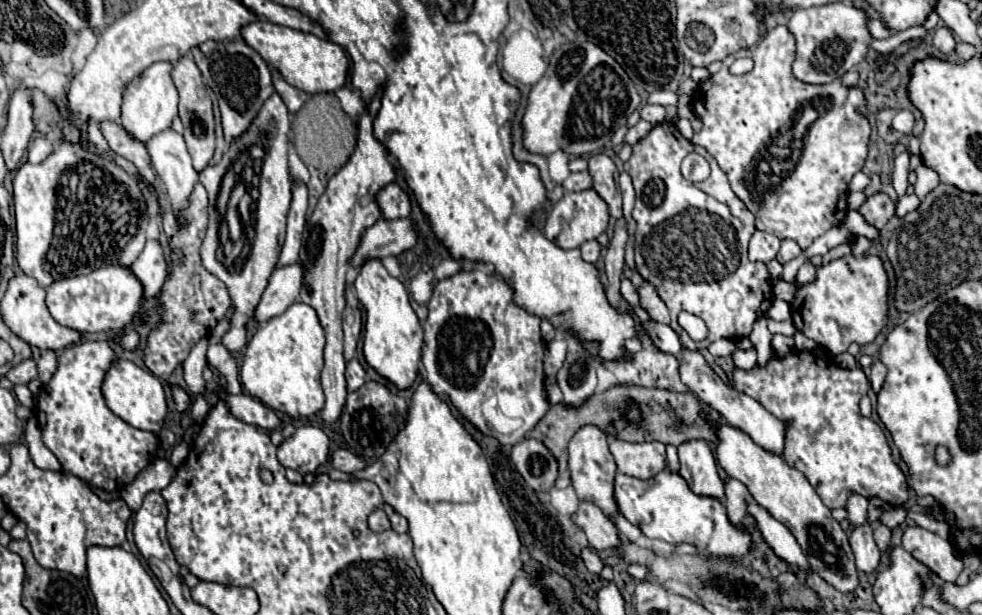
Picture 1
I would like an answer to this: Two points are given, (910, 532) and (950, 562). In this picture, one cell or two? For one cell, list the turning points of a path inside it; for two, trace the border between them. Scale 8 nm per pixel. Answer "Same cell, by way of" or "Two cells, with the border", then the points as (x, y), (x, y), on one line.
Same cell, by way of (923, 544)

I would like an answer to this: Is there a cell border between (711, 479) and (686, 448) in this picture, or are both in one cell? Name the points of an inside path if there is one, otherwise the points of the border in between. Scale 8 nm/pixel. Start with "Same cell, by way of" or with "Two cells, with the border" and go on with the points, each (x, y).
Same cell, by way of (701, 461), (690, 458)

